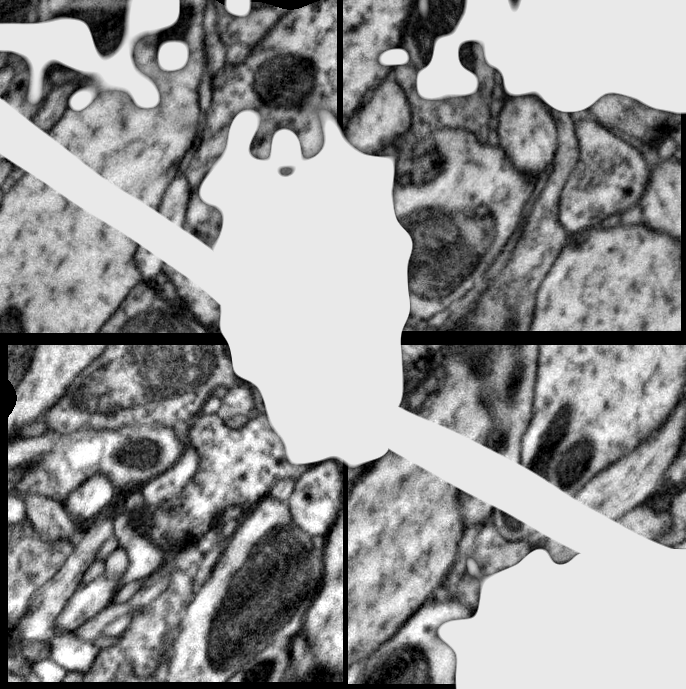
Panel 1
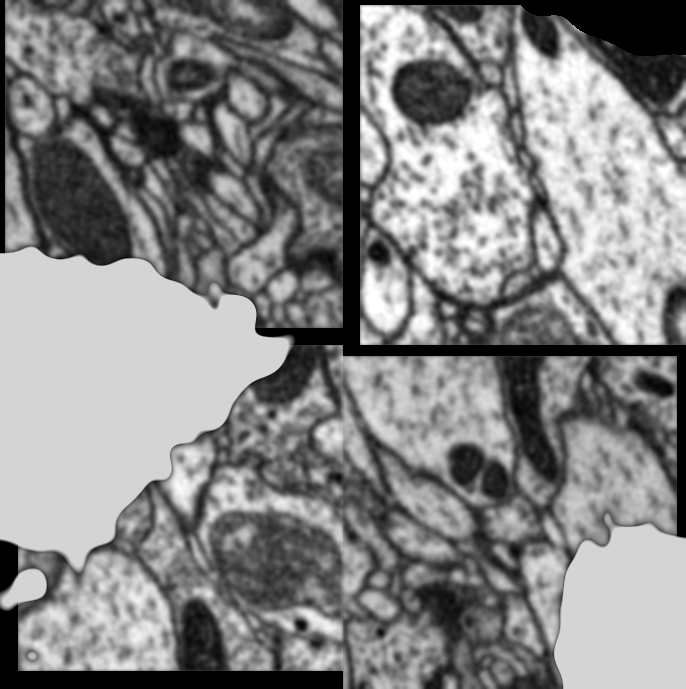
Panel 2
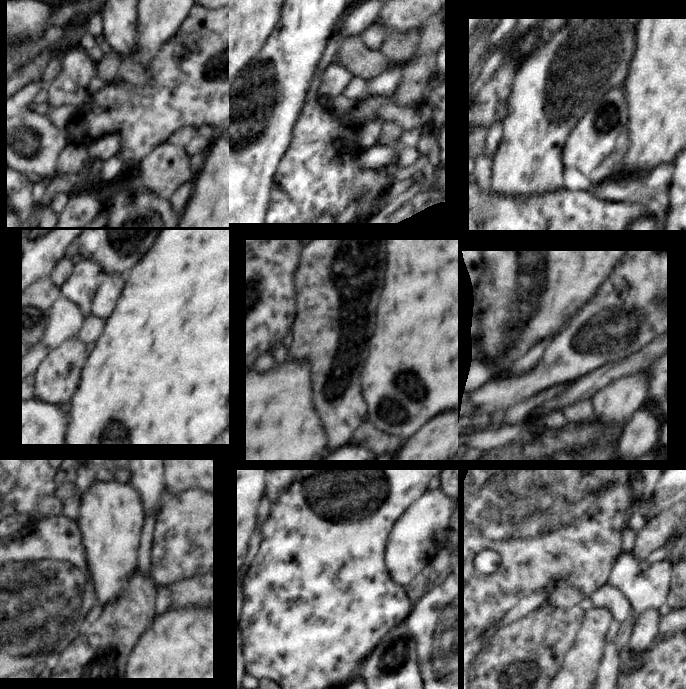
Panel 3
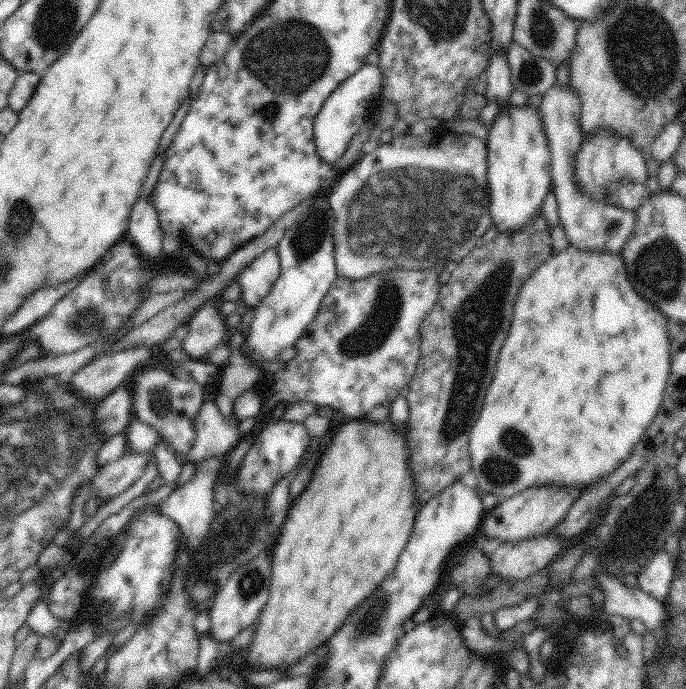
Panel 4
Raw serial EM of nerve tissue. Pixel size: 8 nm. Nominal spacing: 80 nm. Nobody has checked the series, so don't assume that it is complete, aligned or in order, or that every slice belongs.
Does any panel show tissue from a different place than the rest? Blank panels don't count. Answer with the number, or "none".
none

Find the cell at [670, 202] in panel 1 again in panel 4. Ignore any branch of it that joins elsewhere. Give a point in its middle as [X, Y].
[681, 255]

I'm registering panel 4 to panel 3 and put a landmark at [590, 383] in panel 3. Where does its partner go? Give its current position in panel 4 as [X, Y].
[58, 373]

